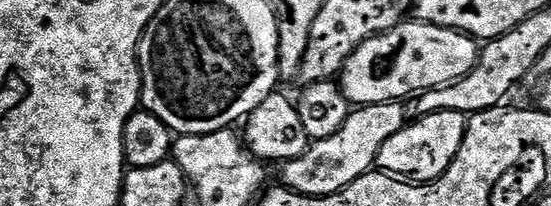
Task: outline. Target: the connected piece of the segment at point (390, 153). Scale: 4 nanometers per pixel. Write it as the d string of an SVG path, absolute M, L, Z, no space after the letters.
M438 112L421 116L405 125L381 150L375 159L376 165L387 175L402 178L416 184L429 184L457 158L457 150L461 150L461 142L465 138L468 117L462 112Z

